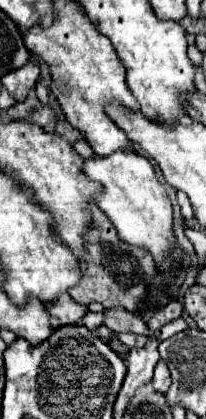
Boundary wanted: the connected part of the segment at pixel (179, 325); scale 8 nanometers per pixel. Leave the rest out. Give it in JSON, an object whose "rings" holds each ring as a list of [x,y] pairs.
{"rings":[[[176,319],[176,321],[168,323],[168,325],[160,331],[160,335],[156,335],[156,337],[158,337],[158,339],[168,339],[168,337],[180,333],[180,331],[186,331],[186,329],[188,329],[188,323],[186,323],[184,319]]]}

